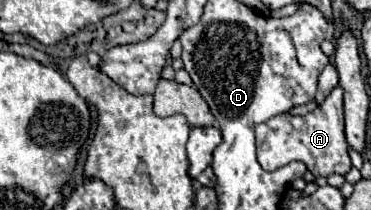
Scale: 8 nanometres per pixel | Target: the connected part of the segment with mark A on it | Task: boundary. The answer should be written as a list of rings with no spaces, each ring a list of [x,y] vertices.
[[[335,87],[327,99],[311,113],[303,117],[293,117],[291,113],[281,113],[269,121],[257,125],[257,161],[265,171],[275,171],[289,161],[303,161],[315,177],[329,177],[331,173],[345,175],[351,167],[345,141],[343,89]]]

